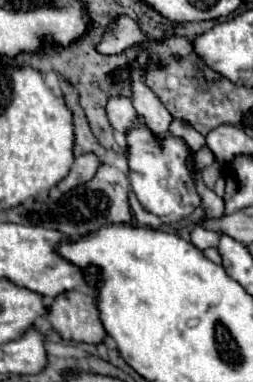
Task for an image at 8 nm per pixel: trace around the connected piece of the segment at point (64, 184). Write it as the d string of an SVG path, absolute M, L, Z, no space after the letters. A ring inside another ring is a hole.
M81 154L75 158L69 174L59 182L61 192L67 192L79 184L85 184L87 180L91 180L91 176L95 176L99 168L99 158L95 154Z

